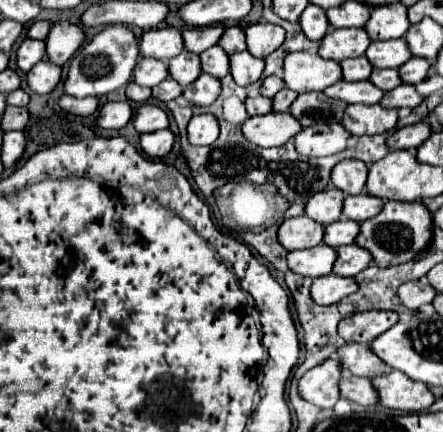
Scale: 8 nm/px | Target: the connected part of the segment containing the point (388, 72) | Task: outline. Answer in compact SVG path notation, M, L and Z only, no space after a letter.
M373 69L373 73L371 73L369 79L371 79L379 89L383 89L383 91L391 91L393 87L397 87L397 85L403 83L401 77L399 77L399 73L397 73L395 69Z

